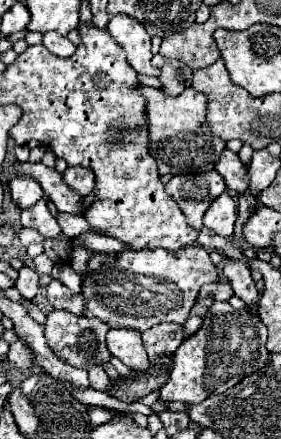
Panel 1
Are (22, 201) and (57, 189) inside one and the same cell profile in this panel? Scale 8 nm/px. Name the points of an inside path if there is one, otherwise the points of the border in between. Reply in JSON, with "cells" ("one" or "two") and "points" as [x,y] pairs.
{"cells":"two","points":[[15,174],[17,176],[32,176],[41,185],[41,188],[43,188],[45,198]]}

